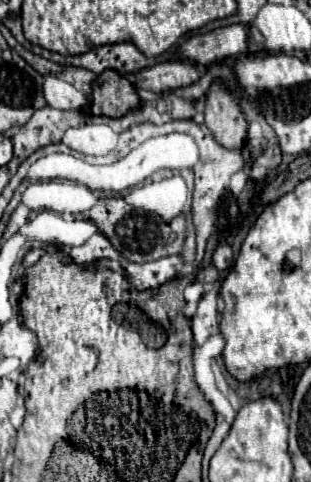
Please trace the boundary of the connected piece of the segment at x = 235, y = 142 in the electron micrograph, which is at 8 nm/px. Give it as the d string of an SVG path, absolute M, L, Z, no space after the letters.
M213 83L207 93L205 105L205 123L215 137L227 149L243 147L247 137L247 121L237 105L233 93L225 91L219 83Z

